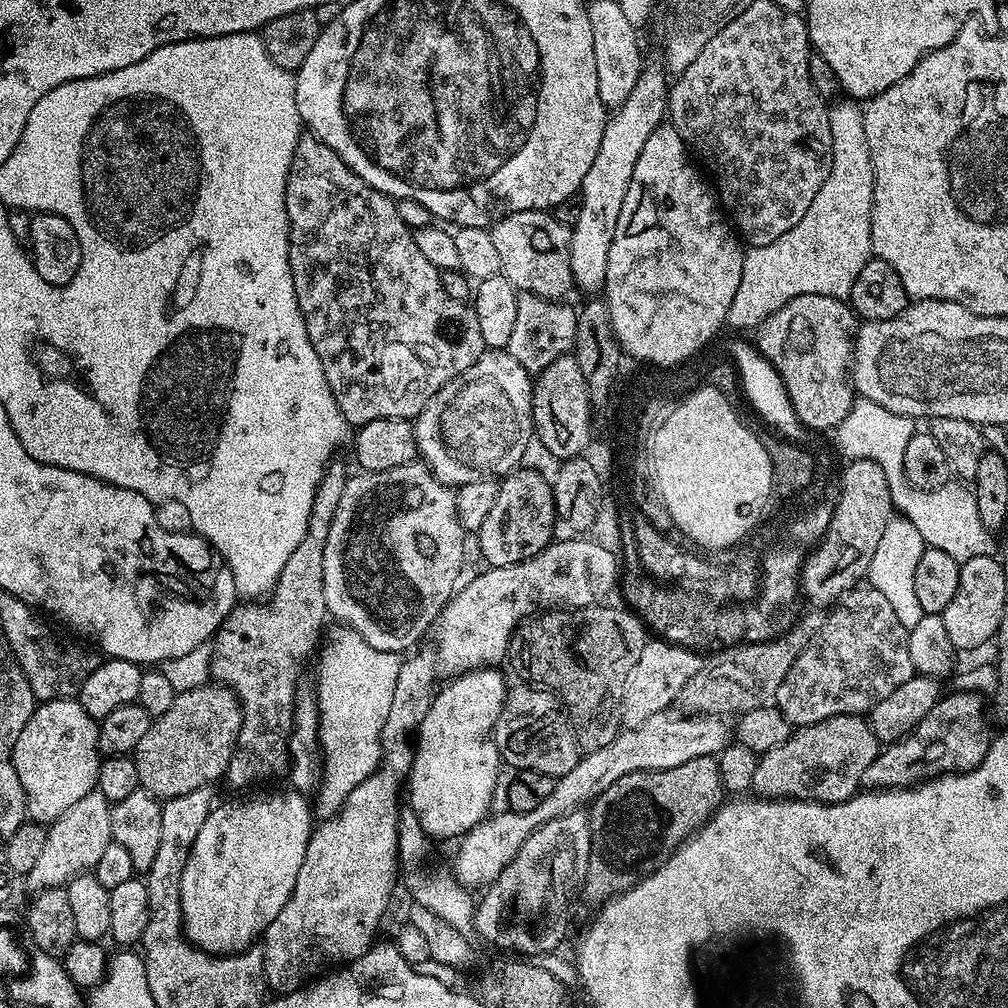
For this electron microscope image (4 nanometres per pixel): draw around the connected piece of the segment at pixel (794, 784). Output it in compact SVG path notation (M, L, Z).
M838 714L834 718L822 718L822 722L797 727L782 746L774 746L774 750L760 756L751 791L766 800L817 800L819 804L840 804L861 791L866 769L881 750L880 739L863 715Z

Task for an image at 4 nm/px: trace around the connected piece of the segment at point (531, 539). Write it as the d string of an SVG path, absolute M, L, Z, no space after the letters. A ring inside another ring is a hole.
M517 467L499 481L494 506L491 507L489 514L483 519L481 528L474 532L476 544L480 547L480 556L485 560L483 563L487 567L497 568L498 566L517 564L530 559L531 556L536 556L553 543L554 535L552 536L552 531L555 530L556 524L558 528L558 517L549 477L547 475L544 477L542 473L535 472L532 468L524 467Z

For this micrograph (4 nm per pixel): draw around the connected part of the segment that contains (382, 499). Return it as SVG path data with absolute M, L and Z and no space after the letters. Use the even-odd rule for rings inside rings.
M413 462L394 466L381 472L357 471L349 475L346 486L342 490L342 498L338 501L338 510L334 510L334 518L330 522L330 535L326 538L326 554L322 554L322 594L328 607L328 616L347 628L352 628L369 646L375 650L392 651L399 654L407 653L417 647L420 635L431 629L436 623L436 616L441 608L452 599L457 591L456 579L460 576L460 567L464 564L464 537L466 531L460 524L456 513L456 492L449 485L442 484L438 477L433 476L427 464Z

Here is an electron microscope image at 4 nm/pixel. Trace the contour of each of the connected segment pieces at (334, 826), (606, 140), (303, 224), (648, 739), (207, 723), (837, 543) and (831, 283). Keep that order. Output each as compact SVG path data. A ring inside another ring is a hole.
M420 646L403 657L398 680L394 685L394 698L387 712L386 726L381 734L382 763L364 782L350 791L344 805L333 817L321 820L313 827L312 837L306 846L306 858L302 858L302 866L298 870L298 882L294 882L294 890L286 906L282 906L278 918L270 922L262 937L264 982L271 991L273 988L273 993L297 992L313 978L357 960L368 952L377 939L376 931L392 900L392 886L398 880L397 811L402 804L402 785L412 773L414 733L419 729L422 718L426 718L426 710L430 710L432 705L432 686L436 676L438 661L435 647Z
M645 63L634 90L630 90L630 98L626 98L626 102L622 102L622 106L614 109L604 121L598 154L594 154L594 162L590 162L590 170L586 170L586 178L580 183L578 222L570 229L572 283L577 289L588 292L584 294L599 293L604 287L610 242L614 242L614 226L618 226L618 214L622 214L622 202L626 202L626 190L630 190L630 178L634 178L638 154L642 154L642 146L646 146L650 134L665 123L669 91L670 76L665 65Z
M311 134L301 135L296 144L294 158L290 162L290 170L286 178L286 210L288 211L288 261L290 274L294 282L294 294L298 298L298 306L302 310L302 318L306 322L306 334L314 346L314 354L318 354L318 362L322 362L322 370L326 374L326 382L334 394L340 407L340 414L348 419L349 425L359 426L375 420L412 420L428 405L430 398L438 394L455 376L462 374L480 355L485 352L482 342L482 330L478 330L476 312L465 301L450 298L446 290L442 290L440 281L441 269L435 268L429 260L414 246L413 229L398 218L396 201L391 196L374 190L330 146L326 146L318 137Z
M669 710L650 714L646 722L633 728L625 727L616 733L614 742L606 742L606 746L598 750L583 753L574 770L559 777L546 802L534 806L534 810L497 812L471 828L459 841L460 849L457 850L456 861L450 869L451 875L457 883L469 890L491 884L516 857L522 842L526 842L526 838L530 838L534 830L562 814L591 805L596 797L610 786L614 786L618 778L626 778L626 774L635 772L670 770L674 766L682 766L682 762L690 762L690 758L719 754L730 742L730 724L727 722L729 721L723 716L685 715L676 710Z
M208 682L192 690L177 692L174 703L165 714L157 716L145 736L132 753L137 767L140 787L155 798L165 801L193 790L211 787L227 773L229 759L236 747L238 730L241 729L241 706L236 695L224 685Z
M853 460L844 465L844 473L838 477L839 496L830 526L799 565L803 599L820 610L835 605L844 593L851 592L867 577L870 558L874 558L874 550L878 550L886 522L890 522L894 515L890 486L882 466L868 460Z
M840 98L829 107L830 138L832 139L832 165L822 190L814 194L814 202L798 221L798 226L786 230L782 238L774 238L770 246L749 247L742 262L742 282L735 293L735 304L726 321L727 327L755 330L774 310L786 306L790 298L802 294L851 297L854 281L866 262L873 259L872 251L872 199L874 198L874 170L870 162L870 146L866 146L866 126L863 107L855 99ZM768 284L768 293L748 292L748 288L760 288Z

